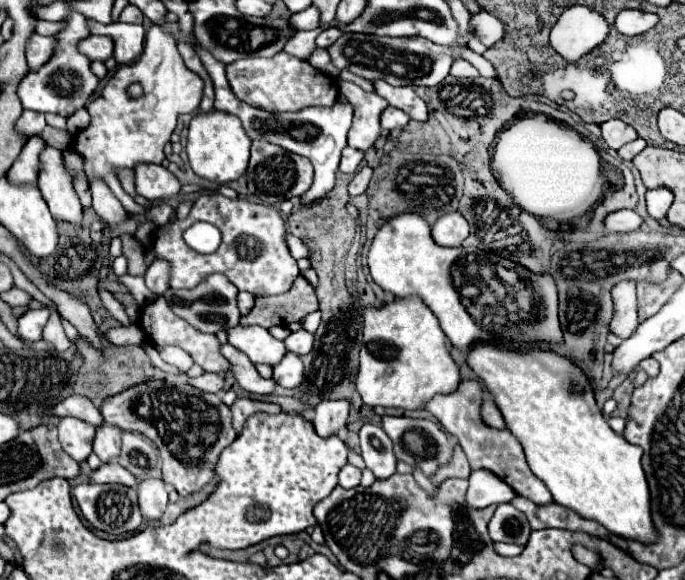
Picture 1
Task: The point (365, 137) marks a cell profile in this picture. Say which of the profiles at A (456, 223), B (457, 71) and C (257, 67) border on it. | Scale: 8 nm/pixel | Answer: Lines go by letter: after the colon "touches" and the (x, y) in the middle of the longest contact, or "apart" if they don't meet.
A: apart
B: apart
C: touches (338, 87)

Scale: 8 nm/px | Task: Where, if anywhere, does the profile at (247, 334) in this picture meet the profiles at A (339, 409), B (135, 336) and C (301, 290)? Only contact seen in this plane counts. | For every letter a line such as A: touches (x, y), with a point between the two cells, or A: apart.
A: apart
B: apart
C: touches (255, 324)

